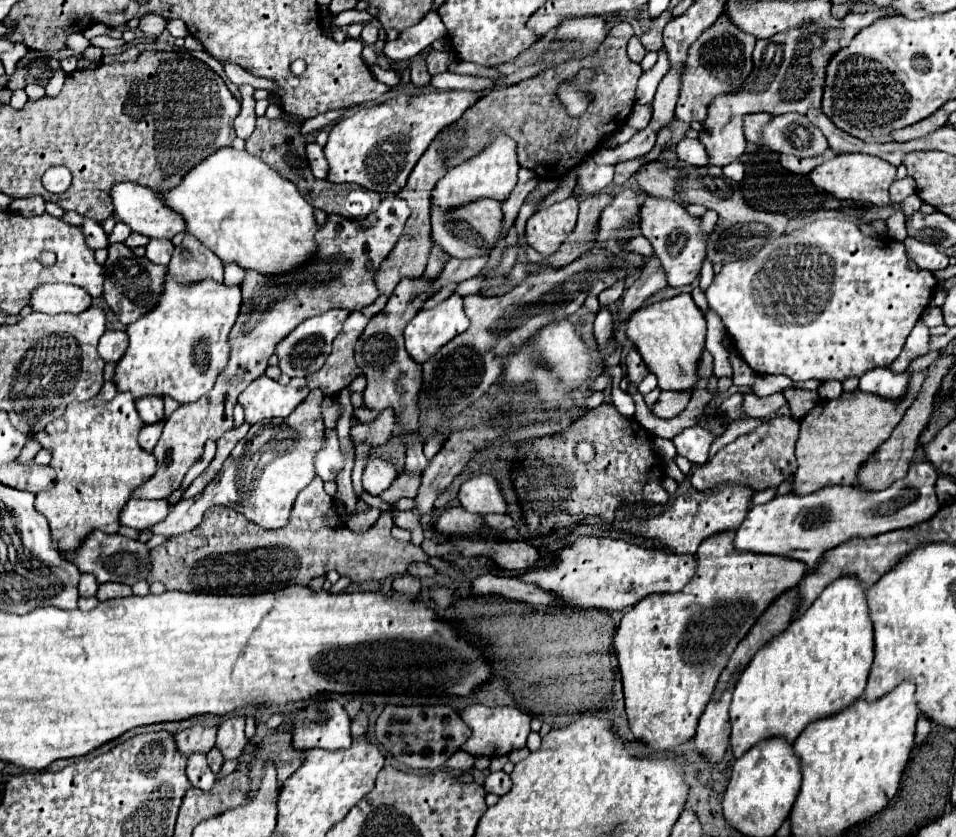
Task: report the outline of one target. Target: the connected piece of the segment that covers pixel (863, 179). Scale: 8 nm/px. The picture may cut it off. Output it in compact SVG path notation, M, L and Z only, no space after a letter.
M840 154L834 160L826 160L824 164L816 166L808 178L822 190L834 194L836 198L844 200L858 200L858 202L870 202L876 206L890 204L888 188L896 180L896 166L888 164L886 160L878 156L868 154Z

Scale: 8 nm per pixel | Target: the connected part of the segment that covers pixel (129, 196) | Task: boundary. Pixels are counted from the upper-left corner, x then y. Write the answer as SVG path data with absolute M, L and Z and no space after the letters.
M118 182L110 190L110 198L112 198L112 206L114 206L114 216L120 222L124 222L126 226L130 226L132 232L144 234L148 238L168 238L168 240L172 240L172 236L186 230L186 224L184 224L182 216L172 212L170 208L166 208L164 202L160 200L160 196L146 186L138 186L134 182Z

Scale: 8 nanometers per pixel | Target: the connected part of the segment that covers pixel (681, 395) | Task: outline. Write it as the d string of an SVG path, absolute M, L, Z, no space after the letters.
M686 390L686 392L662 392L658 402L654 404L652 412L658 416L658 418L674 418L678 416L690 402L692 398L692 392Z

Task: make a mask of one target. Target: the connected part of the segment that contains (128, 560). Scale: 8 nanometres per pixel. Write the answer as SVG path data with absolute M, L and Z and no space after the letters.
M100 530L90 532L82 544L74 552L64 552L64 558L78 566L82 574L94 574L98 582L122 582L122 584L136 584L144 580L150 572L150 554L148 548L132 538L124 538L120 534L104 534Z

